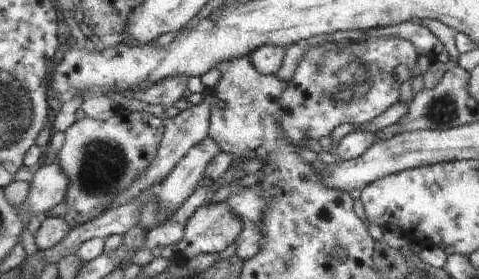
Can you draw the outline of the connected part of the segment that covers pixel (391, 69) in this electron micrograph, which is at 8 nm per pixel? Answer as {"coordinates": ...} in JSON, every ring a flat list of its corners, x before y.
{"coordinates":[[370,38,362,43,340,42,324,43,311,49,306,47,304,59,281,97,278,124,286,134,288,142,298,146,302,138,320,139,331,136,337,126,354,124,354,127,371,122,375,117,398,104,400,84,396,81,397,65,407,65,410,69,416,65,419,56,415,47,405,39]]}

